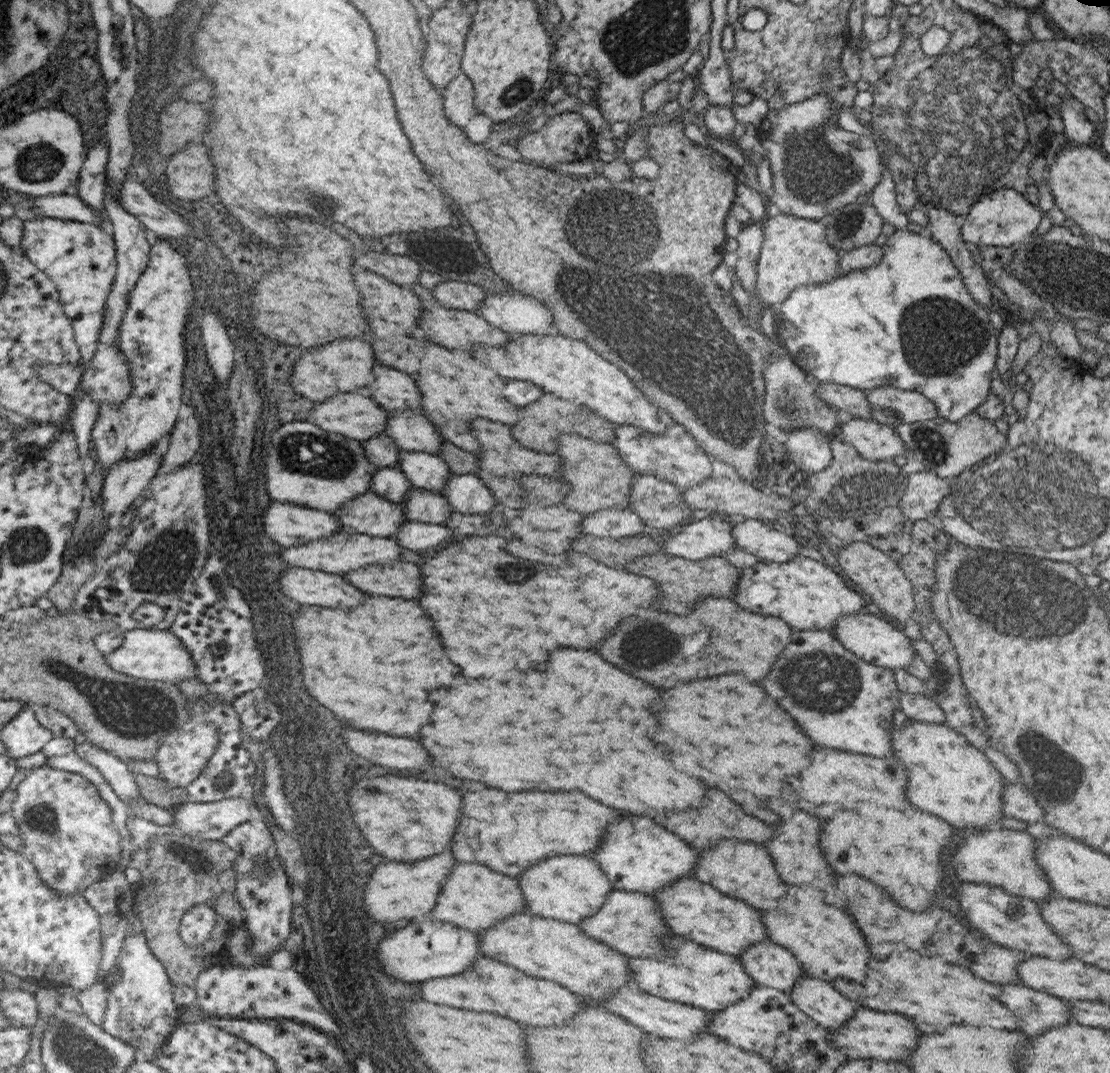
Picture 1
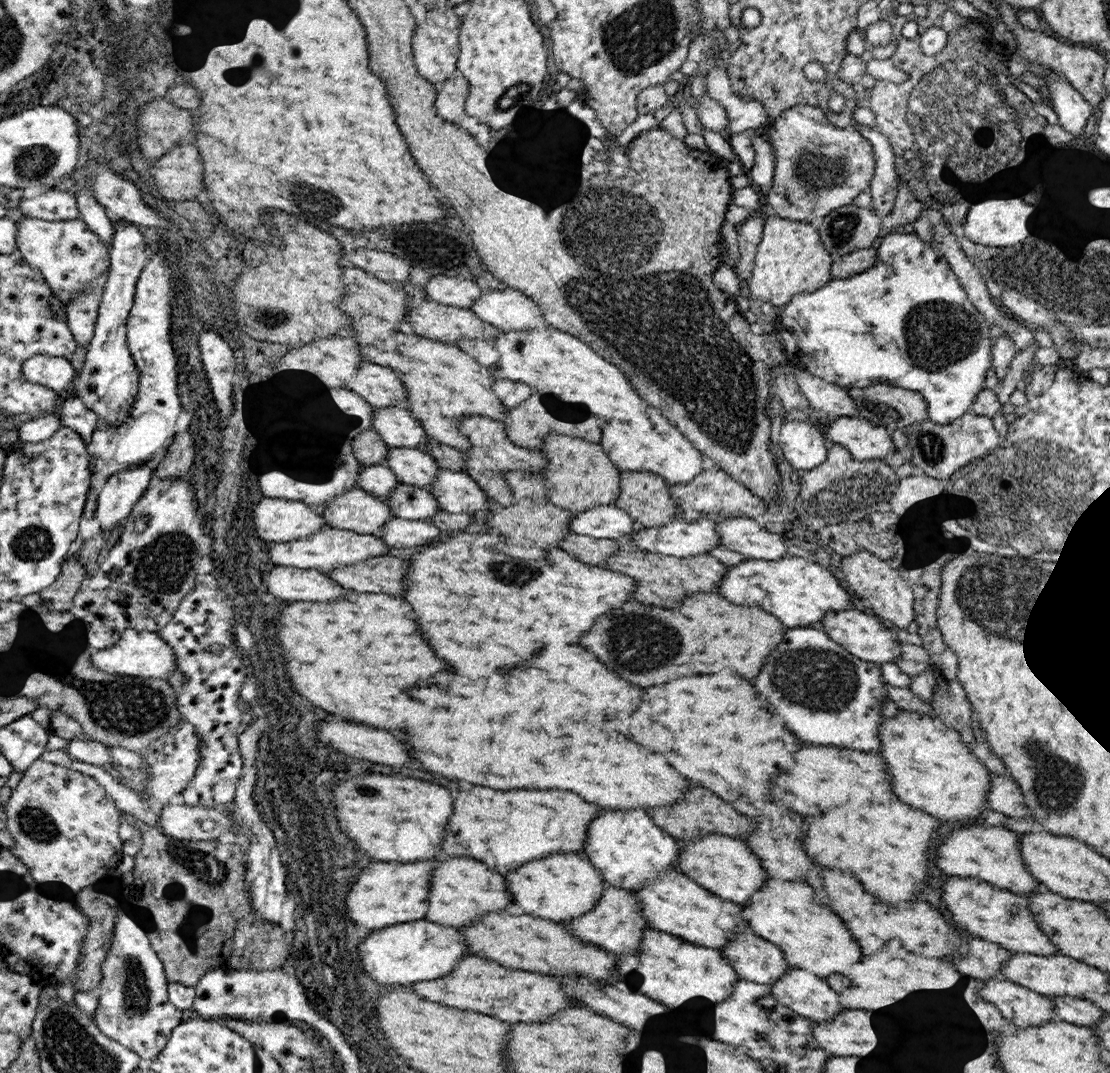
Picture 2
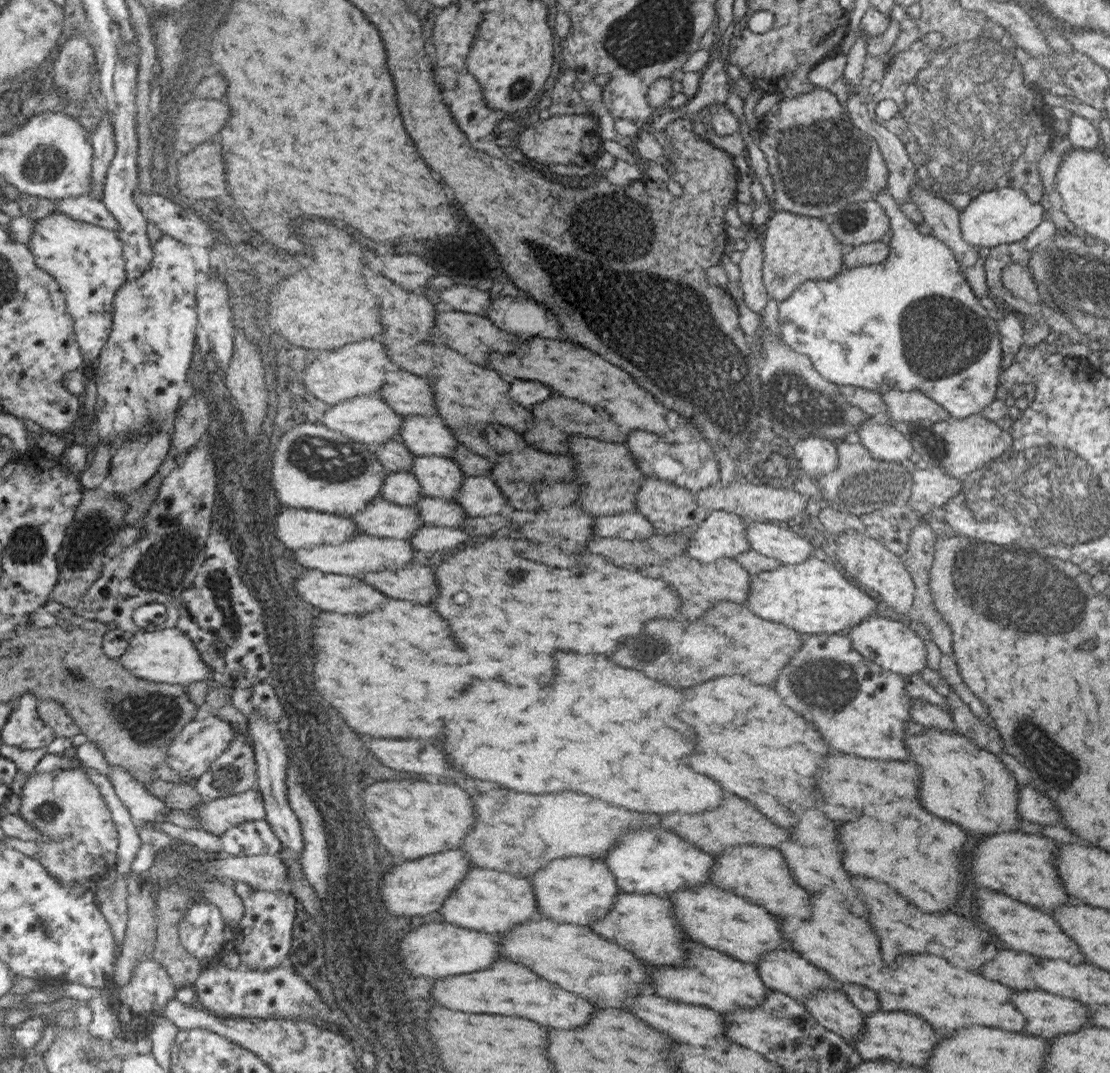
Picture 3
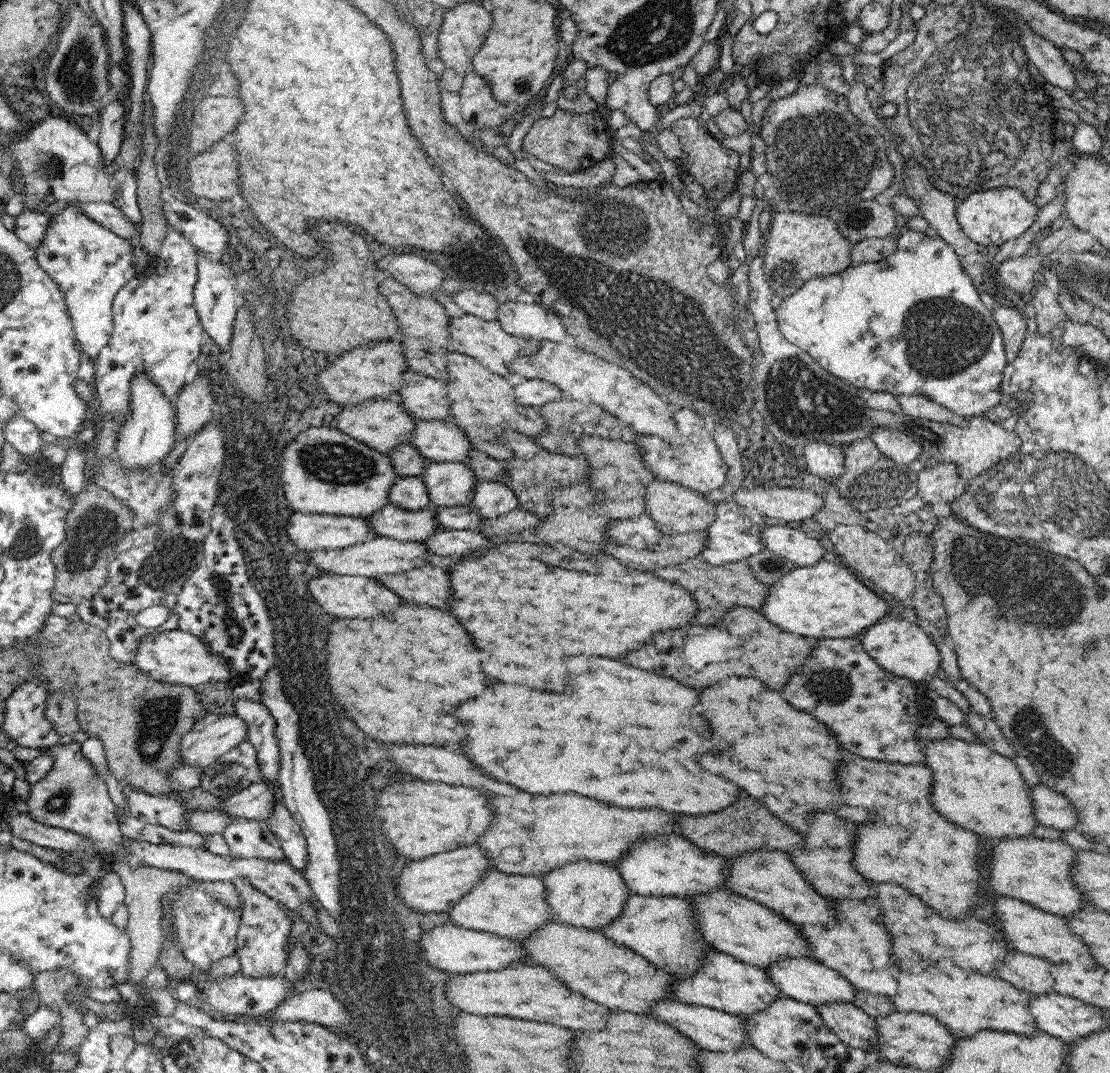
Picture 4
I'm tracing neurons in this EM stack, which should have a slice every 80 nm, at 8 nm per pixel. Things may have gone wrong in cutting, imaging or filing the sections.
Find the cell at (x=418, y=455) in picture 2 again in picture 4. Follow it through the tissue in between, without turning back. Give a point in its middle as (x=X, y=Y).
(x=450, y=484)

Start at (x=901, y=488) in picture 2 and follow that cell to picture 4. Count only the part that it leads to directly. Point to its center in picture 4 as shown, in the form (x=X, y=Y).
(x=942, y=484)

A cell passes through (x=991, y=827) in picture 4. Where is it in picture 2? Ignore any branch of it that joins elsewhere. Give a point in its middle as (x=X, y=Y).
(x=932, y=770)

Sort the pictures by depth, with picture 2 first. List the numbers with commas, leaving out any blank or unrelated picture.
2, 1, 3, 4

